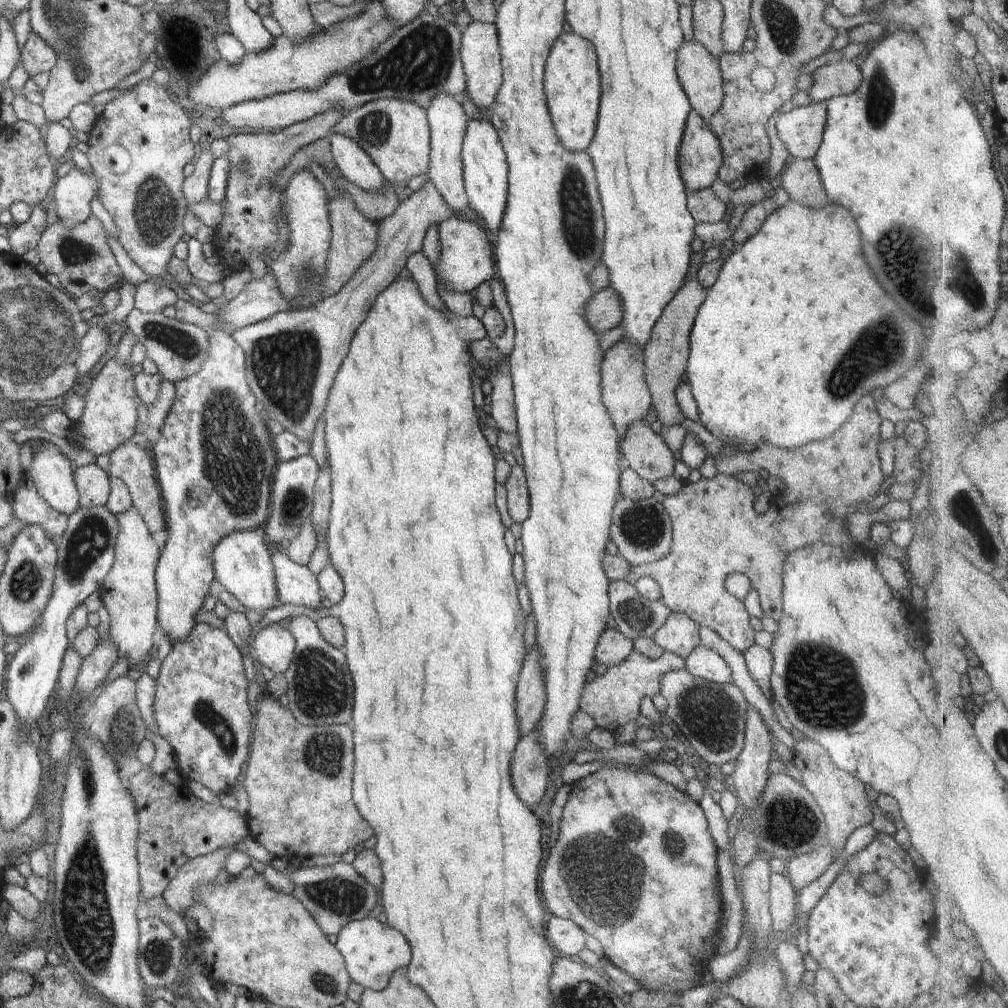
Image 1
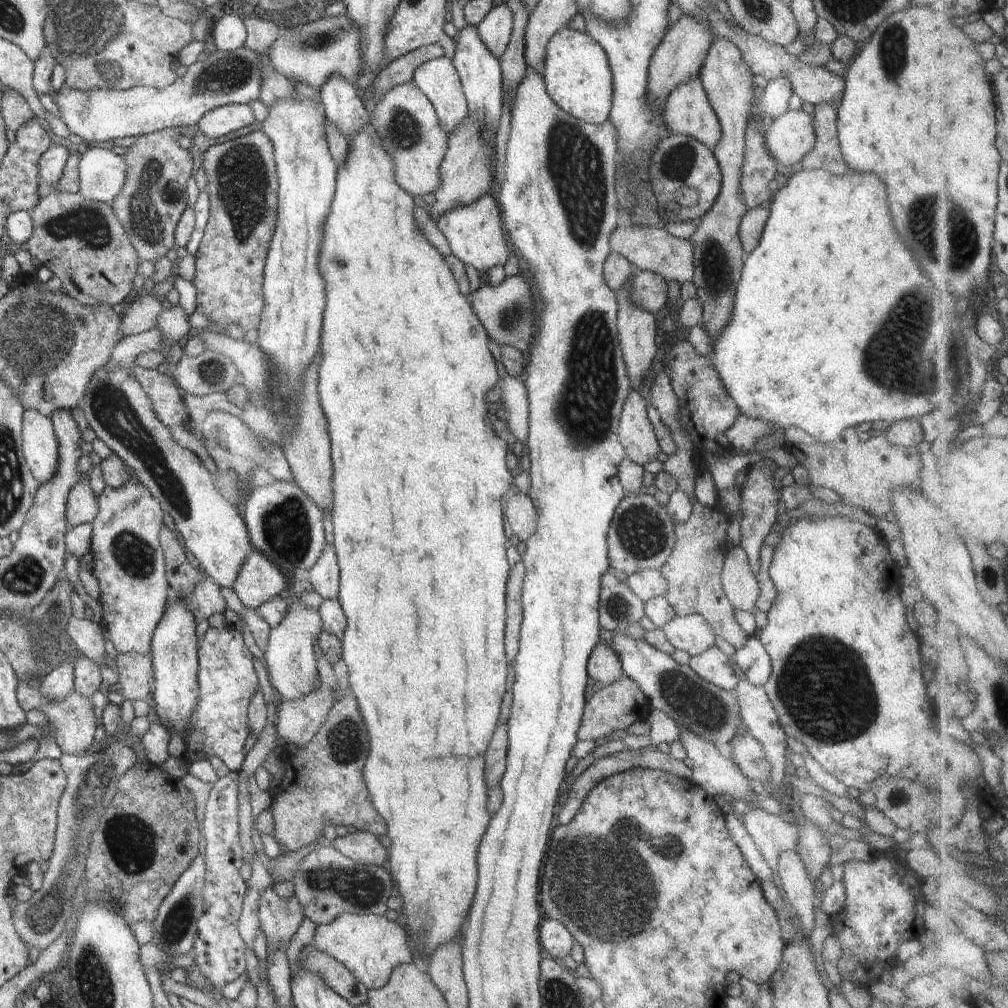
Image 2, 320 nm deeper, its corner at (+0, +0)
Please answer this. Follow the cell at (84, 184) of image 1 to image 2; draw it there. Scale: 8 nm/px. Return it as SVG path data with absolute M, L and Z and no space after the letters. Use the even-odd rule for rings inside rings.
M91 145L79 155L79 193L109 205L124 186L128 165L106 145Z

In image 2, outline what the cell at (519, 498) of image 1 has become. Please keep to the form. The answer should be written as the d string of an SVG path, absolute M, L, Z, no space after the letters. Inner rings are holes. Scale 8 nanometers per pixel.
M521 492L508 500L508 508L504 507L504 514L520 542L526 542L537 529L537 512L529 496Z

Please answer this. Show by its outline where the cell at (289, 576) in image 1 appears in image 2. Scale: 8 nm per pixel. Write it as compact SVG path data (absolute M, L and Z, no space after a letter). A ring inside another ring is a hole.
M254 550L240 566L233 589L246 608L255 609L272 597L278 597L278 594L286 588L286 577L287 575L283 574L267 556Z

